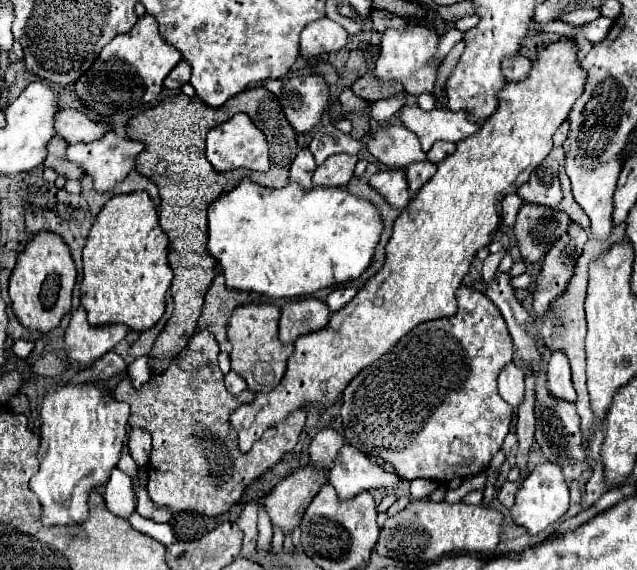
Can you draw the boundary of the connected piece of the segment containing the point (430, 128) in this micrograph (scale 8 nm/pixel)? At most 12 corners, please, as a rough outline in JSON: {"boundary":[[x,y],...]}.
{"boundary":[[403,108],[401,122],[419,136],[423,152],[437,140],[459,142],[481,122],[469,112]]}

